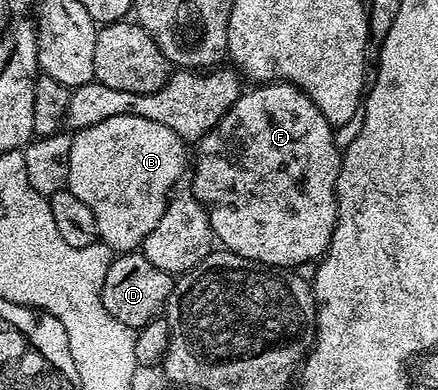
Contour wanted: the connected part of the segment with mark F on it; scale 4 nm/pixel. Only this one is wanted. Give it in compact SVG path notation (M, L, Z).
M269 82L259 86L252 86L249 90L241 91L240 96L230 106L230 110L220 119L218 126L214 126L195 145L196 148L196 169L192 172L192 185L190 191L198 198L198 202L206 210L210 218L212 235L217 241L220 240L227 251L233 252L237 258L250 260L254 264L262 264L270 268L281 270L294 270L302 262L319 261L328 250L328 243L332 240L332 235L336 229L336 193L334 191L334 180L342 159L341 149L336 147L332 137L333 125L326 122L326 118L314 106L314 102L301 88L294 87L293 84L283 82Z

